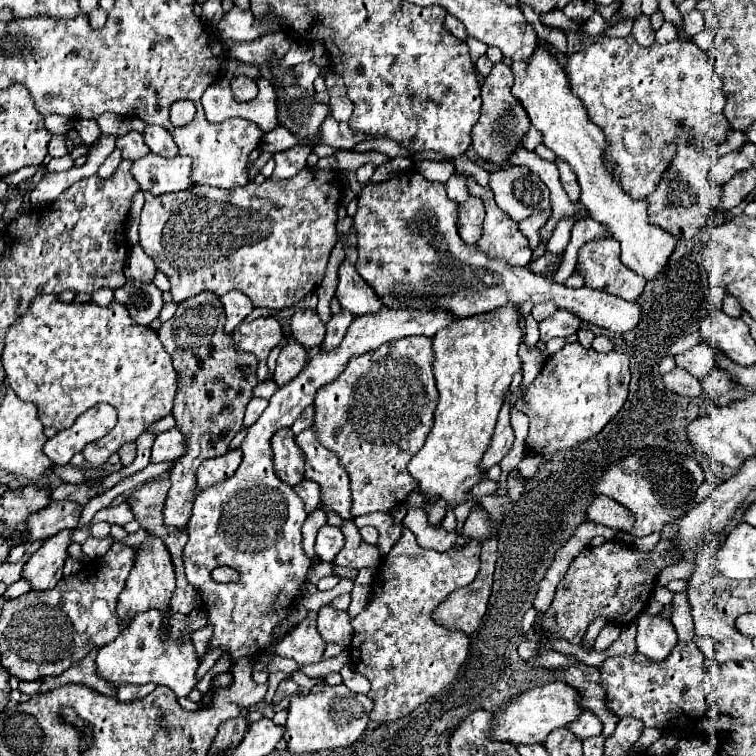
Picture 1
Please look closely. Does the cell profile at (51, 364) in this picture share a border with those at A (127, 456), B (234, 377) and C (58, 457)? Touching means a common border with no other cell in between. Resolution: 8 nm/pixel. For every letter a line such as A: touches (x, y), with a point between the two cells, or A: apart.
A: touches (124, 443)
B: touches (172, 367)
C: touches (89, 409)

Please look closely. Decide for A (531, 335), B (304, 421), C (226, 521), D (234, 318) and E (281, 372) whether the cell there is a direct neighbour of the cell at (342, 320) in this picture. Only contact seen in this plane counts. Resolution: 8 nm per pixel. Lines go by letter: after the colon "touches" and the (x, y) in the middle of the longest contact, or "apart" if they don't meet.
A: apart
B: apart
C: touches (342, 338)
D: apart
E: apart

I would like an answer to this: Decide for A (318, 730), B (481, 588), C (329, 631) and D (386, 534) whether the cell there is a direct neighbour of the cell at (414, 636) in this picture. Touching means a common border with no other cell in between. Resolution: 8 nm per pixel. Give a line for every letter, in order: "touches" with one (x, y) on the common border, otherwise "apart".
A: touches (372, 706)
B: touches (451, 593)
C: touches (352, 632)
D: touches (394, 544)

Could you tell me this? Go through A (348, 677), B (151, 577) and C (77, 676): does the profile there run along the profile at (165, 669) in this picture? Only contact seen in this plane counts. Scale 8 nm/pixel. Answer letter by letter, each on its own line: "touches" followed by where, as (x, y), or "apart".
A: apart
B: touches (150, 609)
C: touches (99, 673)

